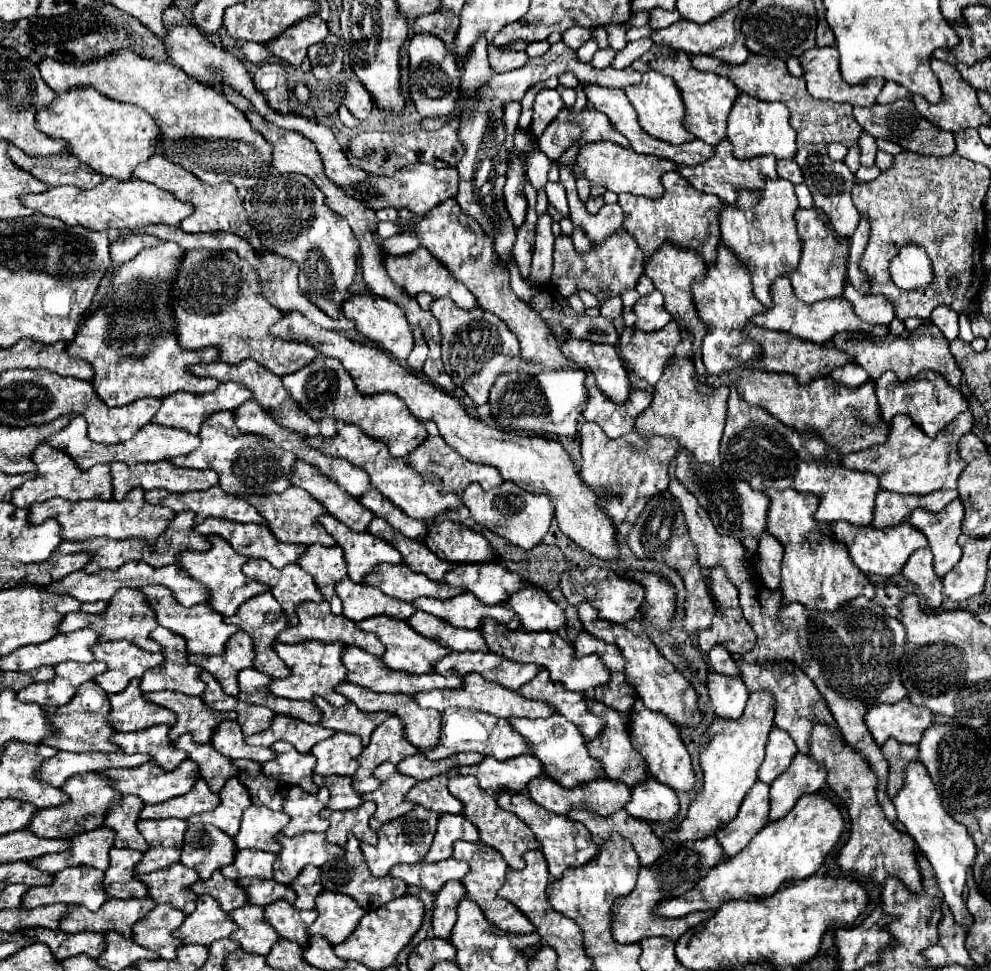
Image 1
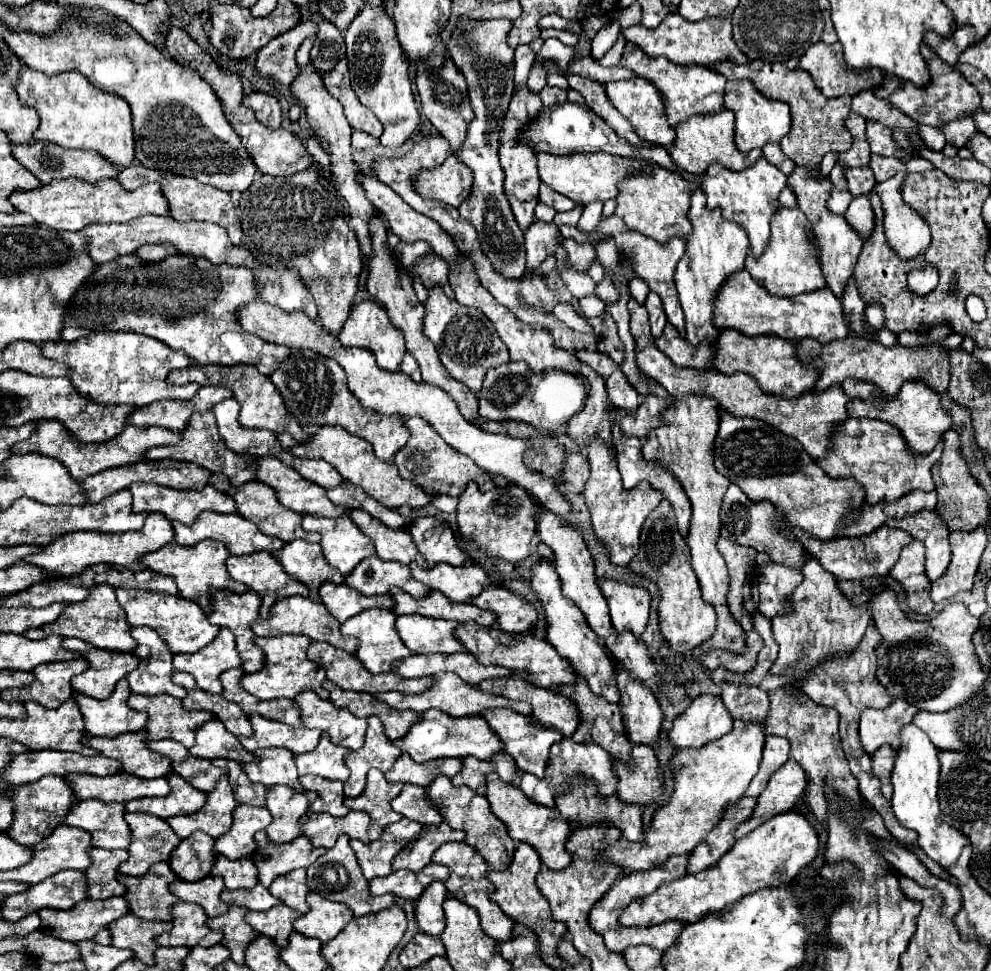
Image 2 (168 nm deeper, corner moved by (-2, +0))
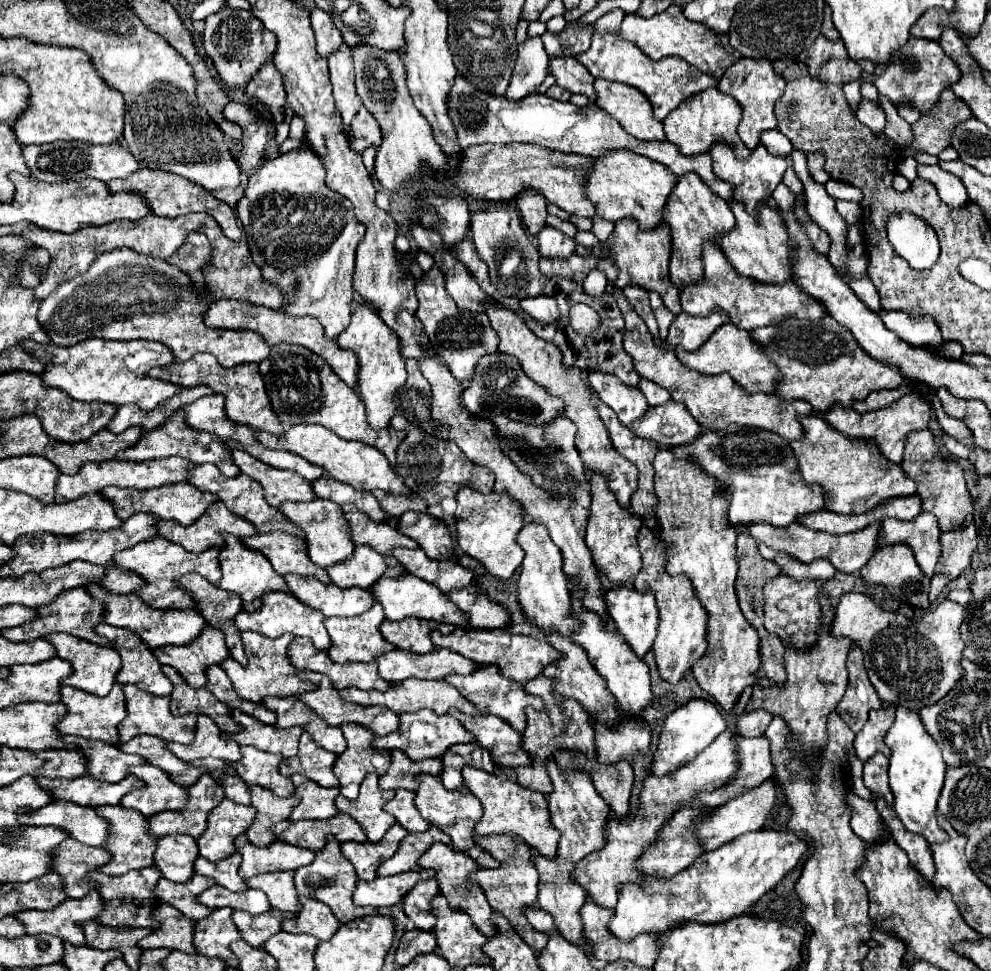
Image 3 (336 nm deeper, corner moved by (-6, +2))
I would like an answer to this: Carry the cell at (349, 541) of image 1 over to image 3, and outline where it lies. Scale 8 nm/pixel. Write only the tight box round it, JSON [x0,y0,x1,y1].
[280,498,356,568]

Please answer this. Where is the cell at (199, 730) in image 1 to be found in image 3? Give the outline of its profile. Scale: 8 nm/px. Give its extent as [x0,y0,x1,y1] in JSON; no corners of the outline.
[120,686,196,744]

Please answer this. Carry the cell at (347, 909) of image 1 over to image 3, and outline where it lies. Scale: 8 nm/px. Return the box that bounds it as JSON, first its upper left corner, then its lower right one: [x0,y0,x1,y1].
[282,896,340,940]

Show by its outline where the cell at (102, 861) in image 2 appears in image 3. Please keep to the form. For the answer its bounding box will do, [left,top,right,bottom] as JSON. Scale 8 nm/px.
[54,838,112,898]

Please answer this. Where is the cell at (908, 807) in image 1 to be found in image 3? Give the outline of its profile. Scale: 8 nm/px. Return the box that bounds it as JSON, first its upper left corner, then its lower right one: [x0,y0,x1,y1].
[884,706,948,844]

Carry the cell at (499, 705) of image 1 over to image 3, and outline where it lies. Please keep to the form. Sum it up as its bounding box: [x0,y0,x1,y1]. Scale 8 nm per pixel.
[368,678,482,716]

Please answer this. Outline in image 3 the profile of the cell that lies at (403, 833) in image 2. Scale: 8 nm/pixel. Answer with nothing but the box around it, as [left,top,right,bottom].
[342,824,408,880]

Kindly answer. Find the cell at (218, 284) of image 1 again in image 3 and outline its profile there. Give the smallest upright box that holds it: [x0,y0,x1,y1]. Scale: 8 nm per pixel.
[38,248,270,368]

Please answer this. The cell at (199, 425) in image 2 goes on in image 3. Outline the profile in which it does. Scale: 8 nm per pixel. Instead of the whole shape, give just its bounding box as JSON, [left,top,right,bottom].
[116,410,240,478]

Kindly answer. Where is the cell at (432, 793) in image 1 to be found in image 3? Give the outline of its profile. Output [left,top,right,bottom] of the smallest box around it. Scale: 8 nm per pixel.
[384,790,430,832]

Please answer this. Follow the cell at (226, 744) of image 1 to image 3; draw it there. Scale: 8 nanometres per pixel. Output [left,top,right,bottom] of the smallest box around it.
[168,716,240,764]

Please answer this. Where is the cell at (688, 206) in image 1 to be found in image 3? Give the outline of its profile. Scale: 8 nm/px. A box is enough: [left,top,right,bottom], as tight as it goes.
[584,150,678,230]

